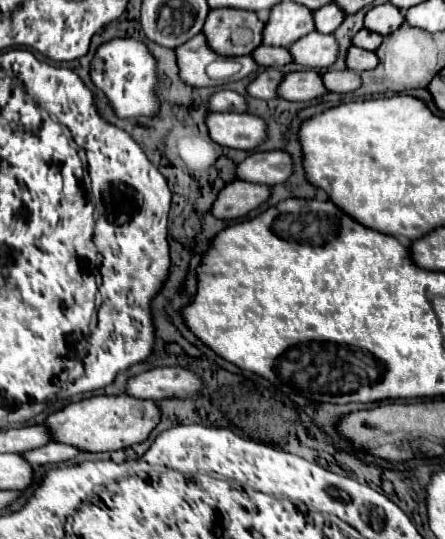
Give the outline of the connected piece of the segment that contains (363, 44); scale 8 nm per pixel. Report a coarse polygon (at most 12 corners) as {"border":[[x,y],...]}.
{"border":[[363,28],[353,36],[353,46],[377,50],[383,36]]}

